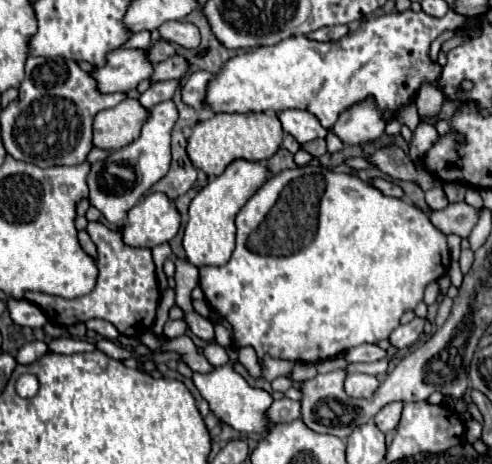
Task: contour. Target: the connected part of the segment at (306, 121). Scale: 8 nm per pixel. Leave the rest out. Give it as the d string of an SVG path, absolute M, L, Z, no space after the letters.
M302 109L280 111L278 113L278 119L282 121L284 131L290 133L300 145L326 135L326 129L318 123L318 119L312 113L302 111Z

